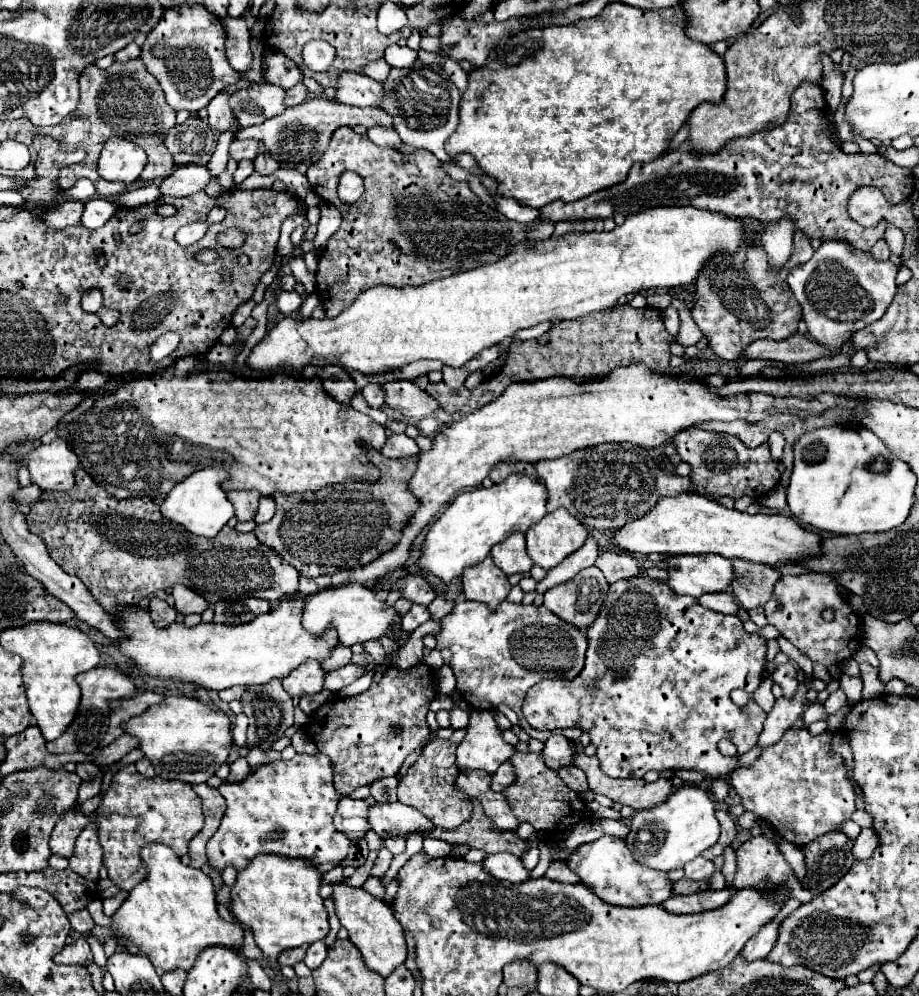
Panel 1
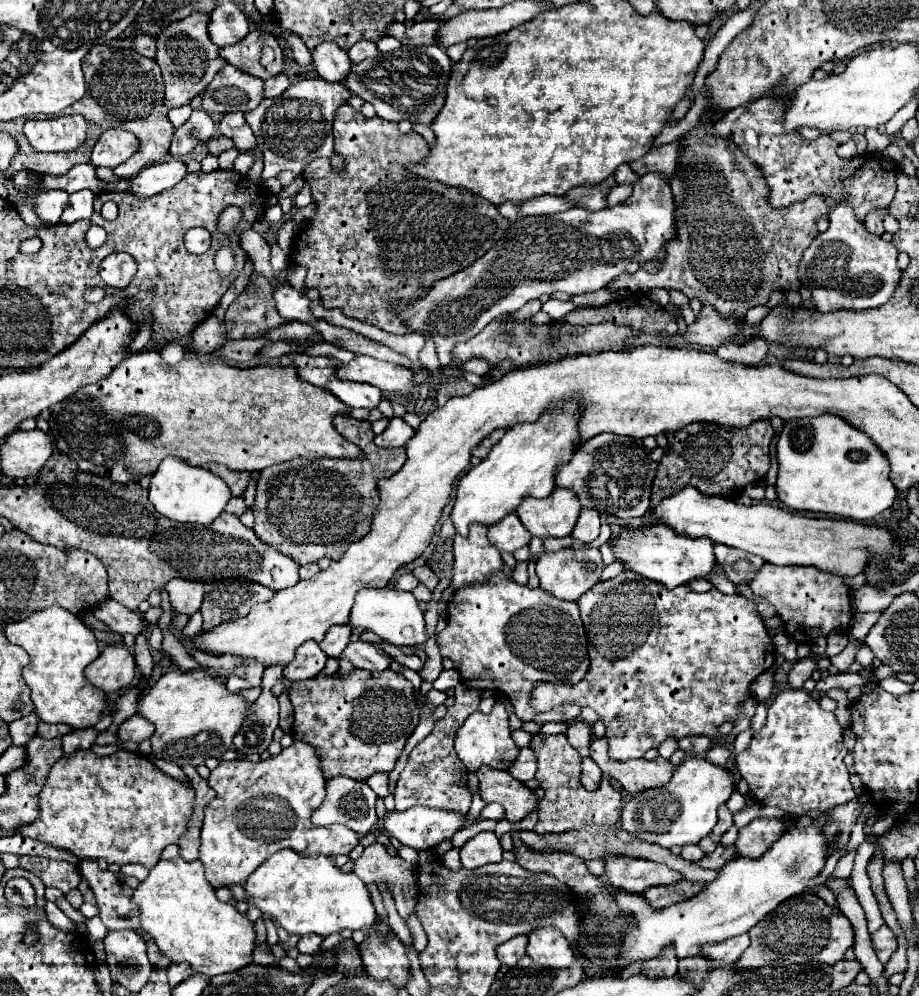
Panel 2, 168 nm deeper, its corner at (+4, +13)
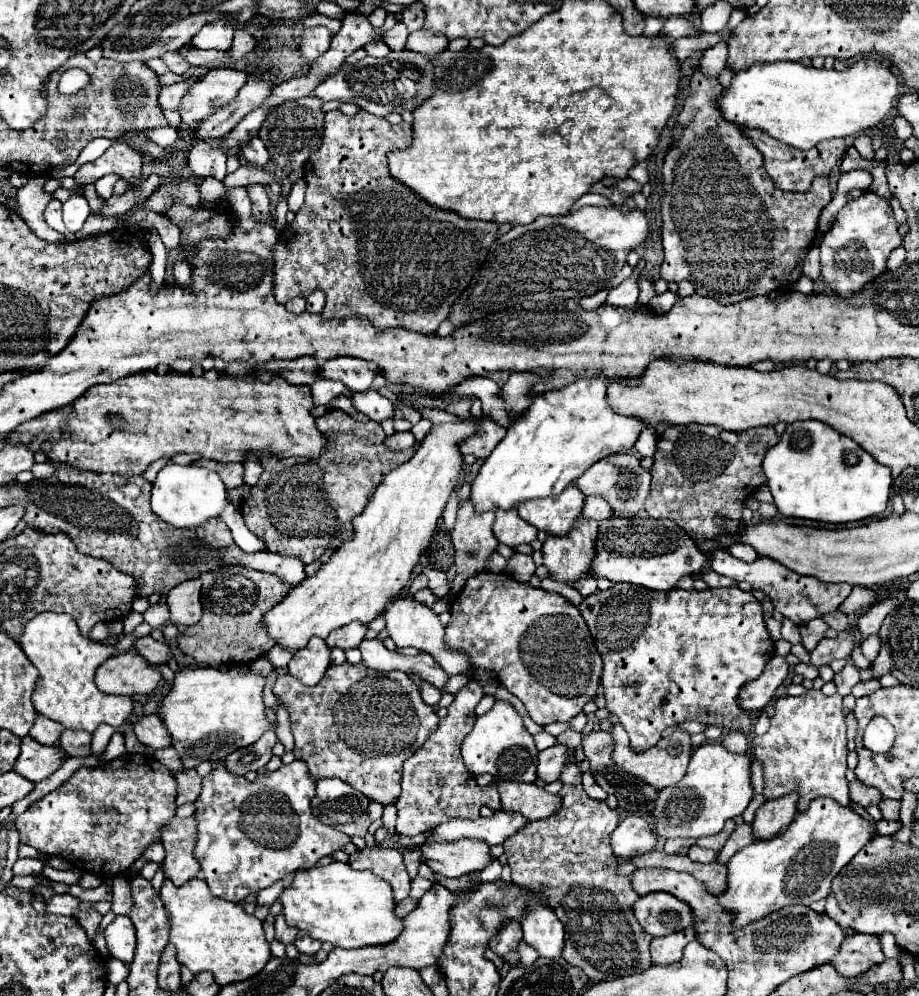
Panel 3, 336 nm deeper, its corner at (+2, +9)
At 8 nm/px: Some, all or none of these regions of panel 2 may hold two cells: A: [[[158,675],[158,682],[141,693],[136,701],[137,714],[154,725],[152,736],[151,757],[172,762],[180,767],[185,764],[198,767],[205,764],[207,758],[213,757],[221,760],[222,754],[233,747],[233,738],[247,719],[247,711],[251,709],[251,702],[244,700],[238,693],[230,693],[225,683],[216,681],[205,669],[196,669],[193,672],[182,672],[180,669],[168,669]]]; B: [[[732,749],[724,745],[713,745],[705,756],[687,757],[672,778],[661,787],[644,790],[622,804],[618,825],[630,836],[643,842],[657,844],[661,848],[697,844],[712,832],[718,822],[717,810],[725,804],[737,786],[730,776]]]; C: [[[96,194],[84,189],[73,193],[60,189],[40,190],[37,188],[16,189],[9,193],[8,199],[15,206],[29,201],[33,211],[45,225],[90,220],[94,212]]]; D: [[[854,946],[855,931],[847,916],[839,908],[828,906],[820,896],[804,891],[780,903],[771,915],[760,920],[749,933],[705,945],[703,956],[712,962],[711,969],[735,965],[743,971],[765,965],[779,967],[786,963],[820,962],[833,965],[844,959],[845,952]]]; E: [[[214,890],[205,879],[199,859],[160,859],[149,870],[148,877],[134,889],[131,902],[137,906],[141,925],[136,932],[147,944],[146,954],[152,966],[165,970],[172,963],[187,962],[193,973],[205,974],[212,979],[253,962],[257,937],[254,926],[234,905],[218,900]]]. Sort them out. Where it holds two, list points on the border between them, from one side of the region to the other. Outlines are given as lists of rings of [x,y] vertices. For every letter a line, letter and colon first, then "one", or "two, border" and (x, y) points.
A: one
B: two, border (704, 756), (716, 765), (729, 768)
C: two, border (69, 193), (67, 204), (58, 220), (59, 222)
D: two, border (749, 932), (750, 941), (735, 964)
E: two, border (141, 929), (153, 939), (159, 951), (172, 962)

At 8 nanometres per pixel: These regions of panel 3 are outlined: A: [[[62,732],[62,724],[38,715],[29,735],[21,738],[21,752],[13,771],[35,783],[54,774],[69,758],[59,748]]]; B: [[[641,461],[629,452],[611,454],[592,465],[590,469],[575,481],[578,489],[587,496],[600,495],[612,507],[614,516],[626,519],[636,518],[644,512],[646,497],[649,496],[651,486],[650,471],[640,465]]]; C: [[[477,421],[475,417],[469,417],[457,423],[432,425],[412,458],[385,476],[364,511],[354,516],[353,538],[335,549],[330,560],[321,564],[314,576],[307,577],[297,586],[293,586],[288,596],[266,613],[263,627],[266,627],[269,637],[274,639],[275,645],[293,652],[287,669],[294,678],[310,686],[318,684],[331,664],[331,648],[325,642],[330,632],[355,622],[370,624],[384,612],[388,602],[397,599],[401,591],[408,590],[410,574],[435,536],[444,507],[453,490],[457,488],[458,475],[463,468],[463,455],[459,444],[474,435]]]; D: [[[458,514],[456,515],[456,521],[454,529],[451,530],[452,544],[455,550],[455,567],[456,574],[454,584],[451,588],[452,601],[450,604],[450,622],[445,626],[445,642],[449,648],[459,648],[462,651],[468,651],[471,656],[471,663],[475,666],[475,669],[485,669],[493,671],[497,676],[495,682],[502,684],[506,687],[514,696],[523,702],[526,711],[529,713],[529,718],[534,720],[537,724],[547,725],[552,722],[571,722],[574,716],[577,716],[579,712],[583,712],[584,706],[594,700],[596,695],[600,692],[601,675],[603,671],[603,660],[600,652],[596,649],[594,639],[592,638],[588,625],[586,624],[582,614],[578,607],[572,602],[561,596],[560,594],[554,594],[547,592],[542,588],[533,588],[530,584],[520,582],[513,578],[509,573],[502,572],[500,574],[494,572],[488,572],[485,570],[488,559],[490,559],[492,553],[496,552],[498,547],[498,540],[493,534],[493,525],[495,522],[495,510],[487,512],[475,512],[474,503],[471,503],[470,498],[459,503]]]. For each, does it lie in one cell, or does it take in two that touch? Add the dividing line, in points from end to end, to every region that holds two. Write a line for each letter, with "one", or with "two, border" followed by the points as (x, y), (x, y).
A: two, border (29, 734), (45, 745), (58, 745)
B: one
C: two, border (324, 639), (314, 635), (303, 647), (293, 653)
D: two, border (484, 570), (474, 574), (458, 593), (452, 596)

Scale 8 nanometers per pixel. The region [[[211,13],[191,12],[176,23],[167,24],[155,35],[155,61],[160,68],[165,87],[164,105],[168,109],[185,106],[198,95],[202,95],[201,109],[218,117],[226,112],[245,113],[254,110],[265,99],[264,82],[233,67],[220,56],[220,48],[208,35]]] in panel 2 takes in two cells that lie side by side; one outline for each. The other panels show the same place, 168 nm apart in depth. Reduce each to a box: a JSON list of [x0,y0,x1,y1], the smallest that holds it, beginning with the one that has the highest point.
[[155,12,229,109],[201,63,264,117]]

